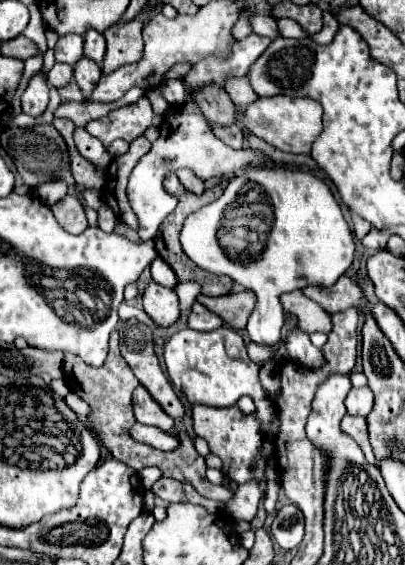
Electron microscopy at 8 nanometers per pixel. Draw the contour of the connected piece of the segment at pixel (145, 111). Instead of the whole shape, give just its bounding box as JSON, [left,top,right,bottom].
[86,97,160,149]

